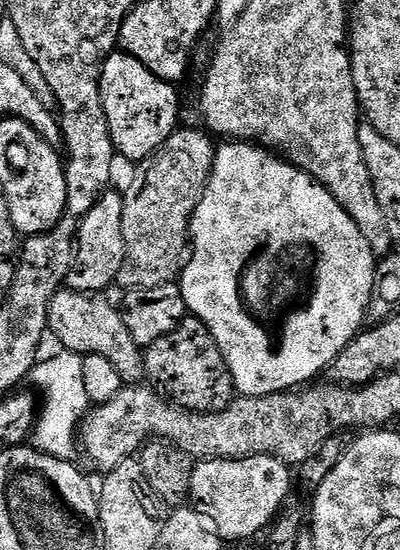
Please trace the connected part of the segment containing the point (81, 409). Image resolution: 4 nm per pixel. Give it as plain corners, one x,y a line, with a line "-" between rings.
64,349
49,359
40,360
29,372
27,379
41,387
41,406
37,423
30,435
34,450
56,459
74,460
79,451
78,429
91,409
83,376
83,357

